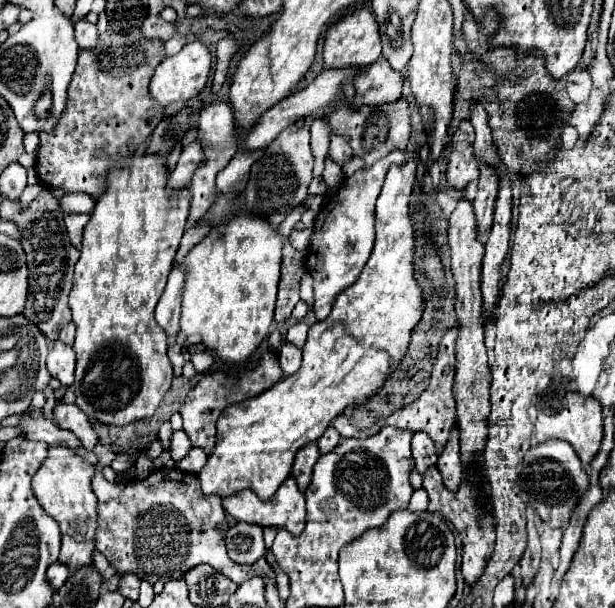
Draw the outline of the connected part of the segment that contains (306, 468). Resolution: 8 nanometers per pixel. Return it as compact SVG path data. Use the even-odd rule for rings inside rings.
M307 443L305 447L301 447L301 451L297 451L295 455L295 463L293 463L293 471L291 475L295 477L297 481L297 487L301 491L307 489L309 481L311 481L311 473L313 473L313 465L319 457L319 451L317 451L317 443Z

